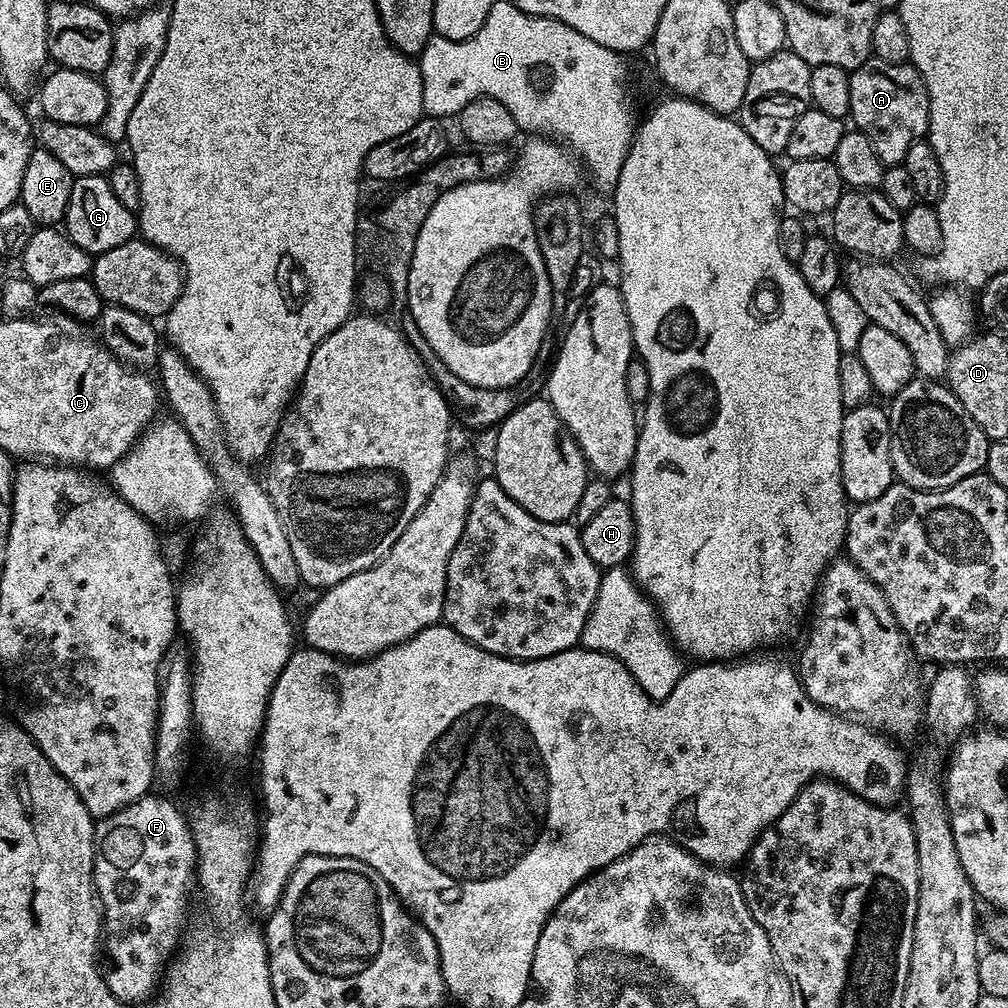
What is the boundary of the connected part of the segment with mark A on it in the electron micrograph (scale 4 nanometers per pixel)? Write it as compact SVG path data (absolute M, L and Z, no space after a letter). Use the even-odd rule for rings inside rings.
M870 58L862 66L851 69L850 72L850 120L853 120L855 131L866 134L870 138L870 146L874 146L874 154L886 166L903 164L910 146L925 139L928 134L928 119L930 118L930 102L924 80L918 70L910 62L884 62Z

